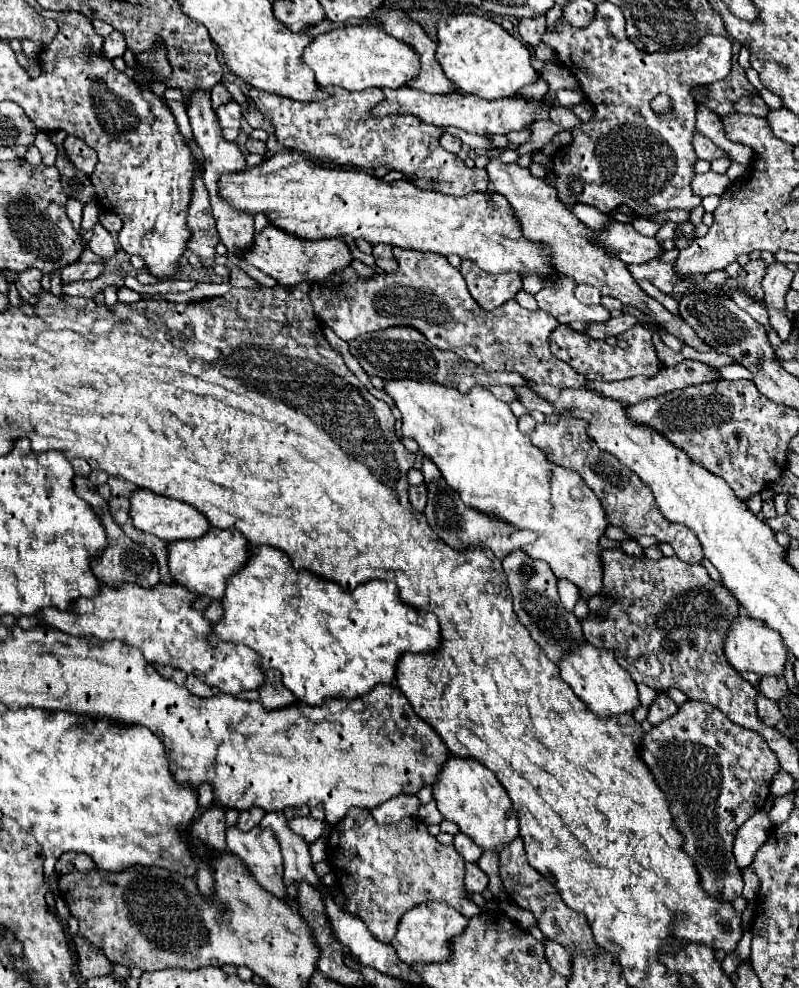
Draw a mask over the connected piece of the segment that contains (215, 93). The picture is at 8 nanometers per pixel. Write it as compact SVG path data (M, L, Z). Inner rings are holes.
M216 83L214 87L212 87L212 105L214 105L214 109L218 109L222 103L226 103L230 99L230 93L226 91L226 87L222 85L222 83Z

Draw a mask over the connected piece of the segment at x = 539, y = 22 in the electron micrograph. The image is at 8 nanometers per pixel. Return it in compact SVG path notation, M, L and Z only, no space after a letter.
M536 15L536 17L524 17L518 23L518 33L522 43L536 47L540 43L540 33L546 29L546 15Z

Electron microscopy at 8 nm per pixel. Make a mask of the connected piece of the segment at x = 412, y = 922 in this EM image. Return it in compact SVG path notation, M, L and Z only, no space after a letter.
M436 901L420 903L402 915L396 937L392 939L390 945L396 949L398 957L408 965L410 963L438 963L438 961L448 959L450 955L448 951L450 937L460 935L466 929L466 925L468 925L468 919L446 903L436 903Z

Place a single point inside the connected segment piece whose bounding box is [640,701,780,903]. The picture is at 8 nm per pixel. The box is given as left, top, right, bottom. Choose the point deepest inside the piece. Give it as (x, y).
(716, 775)

